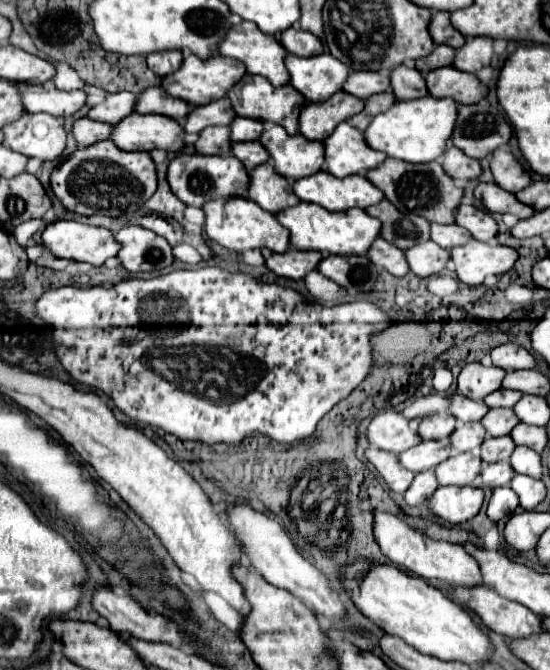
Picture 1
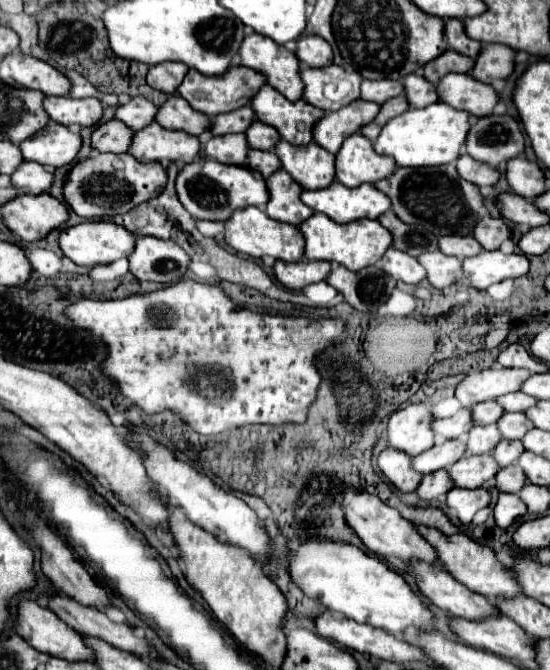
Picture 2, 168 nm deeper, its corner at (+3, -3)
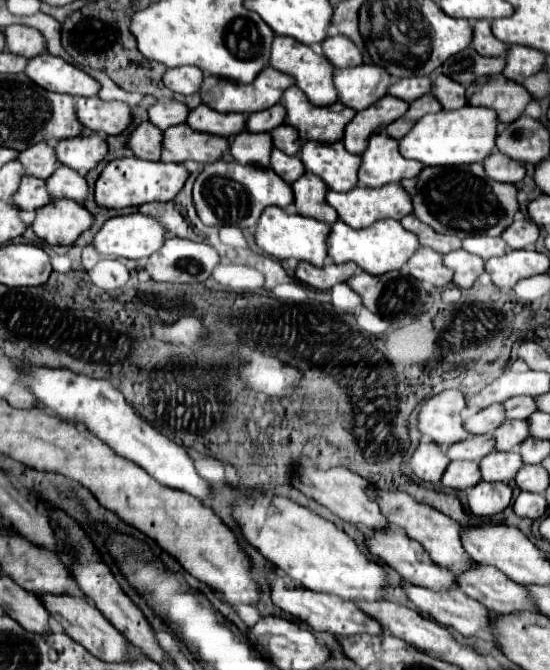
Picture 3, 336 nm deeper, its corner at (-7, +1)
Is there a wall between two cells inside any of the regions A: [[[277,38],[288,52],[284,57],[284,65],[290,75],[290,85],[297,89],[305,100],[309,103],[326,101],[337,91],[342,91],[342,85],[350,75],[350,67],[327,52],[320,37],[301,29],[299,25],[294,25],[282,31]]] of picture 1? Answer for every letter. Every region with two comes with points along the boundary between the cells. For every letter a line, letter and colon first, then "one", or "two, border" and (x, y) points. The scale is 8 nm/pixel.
A: two, border (326, 50), (319, 54), (308, 56), (300, 56), (288, 52)

